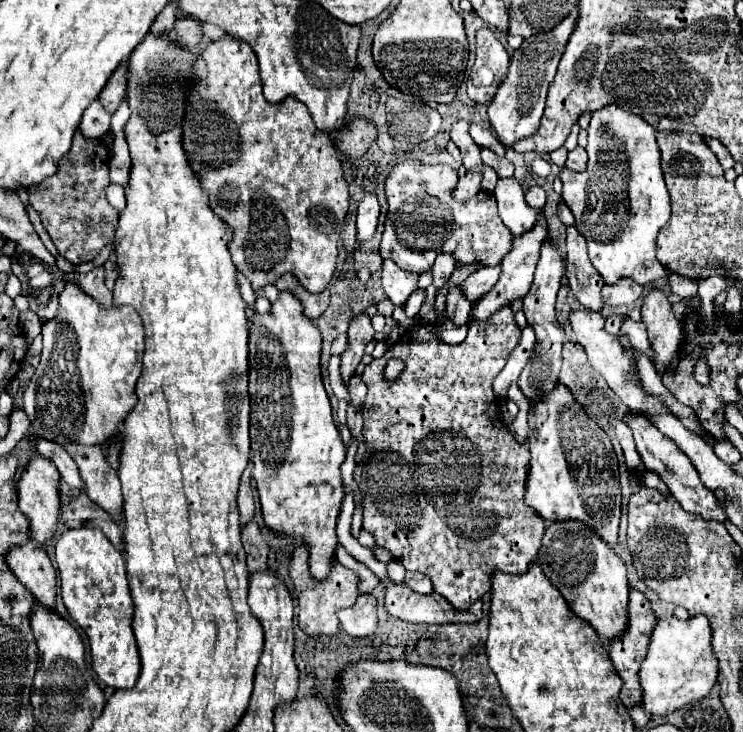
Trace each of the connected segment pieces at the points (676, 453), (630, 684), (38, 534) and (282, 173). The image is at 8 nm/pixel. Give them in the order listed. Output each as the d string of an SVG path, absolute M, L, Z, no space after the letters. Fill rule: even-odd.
M625 414L623 422L633 430L635 436L635 444L637 444L637 452L641 454L641 460L645 464L645 468L653 474L657 474L669 488L669 492L673 494L673 498L681 504L681 508L685 512L693 512L703 516L705 520L719 520L721 524L727 520L723 516L723 506L717 502L715 494L711 490L707 490L703 486L703 482L699 480L699 474L695 470L695 466L687 460L687 456L677 448L675 442L671 442L665 434L661 434L655 424L651 424L647 418L639 416L639 414Z
M633 588L633 590L631 590L631 602L629 602L629 628L627 628L627 632L625 632L619 640L611 642L611 646L609 646L611 662L613 662L617 674L619 674L621 680L623 680L621 700L623 700L623 704L625 704L627 708L641 702L641 694L643 694L643 692L641 692L641 688L639 688L639 668L641 668L643 656L647 654L647 652L645 652L645 650L647 650L647 640L649 640L649 636L651 636L651 628L655 626L655 620L657 620L657 618L653 616L651 606L649 606L649 602L645 600L645 596L643 596L639 590Z
M33 456L21 474L17 492L19 492L19 508L21 508L21 512L27 514L29 524L31 524L31 538L41 544L49 542L57 528L57 520L59 520L57 512L61 506L61 502L59 502L59 472L57 472L55 464L49 458Z
M225 36L225 38L209 44L203 52L199 52L199 58L197 58L193 70L197 72L199 82L197 82L197 86L191 88L191 96L187 100L187 114L185 114L185 122L183 122L185 124L183 126L183 148L185 148L185 154L189 158L191 168L201 178L203 188L209 192L211 210L235 228L235 236L229 242L229 252L233 256L233 262L235 262L237 270L251 282L253 290L273 286L277 278L281 278L285 274L293 274L307 292L311 292L311 294L323 292L327 288L329 280L333 278L333 272L335 272L337 242L339 242L339 236L343 232L343 222L345 222L347 208L349 208L349 186L345 182L345 176L343 176L341 162L339 162L337 150L333 146L333 140L327 134L319 132L319 128L315 128L315 122L313 122L311 114L307 112L305 104L301 104L297 100L285 100L283 104L271 104L271 102L265 100L263 90L261 90L261 80L259 80L257 56L251 50L251 46L247 46L245 42L235 40L233 36ZM245 202L247 202L247 252L245 252Z

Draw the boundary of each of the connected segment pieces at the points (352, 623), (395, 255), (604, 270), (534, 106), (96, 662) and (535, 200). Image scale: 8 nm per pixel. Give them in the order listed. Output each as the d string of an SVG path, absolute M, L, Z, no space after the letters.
M361 594L351 608L339 610L341 630L353 638L369 638L375 634L377 620L377 598L371 594Z
M413 156L397 160L385 178L387 218L381 238L381 256L407 272L429 272L439 254L449 254L457 264L497 266L511 252L513 236L497 214L491 192L479 192L465 204L453 198L457 172L449 164L425 164Z
M617 106L603 108L591 116L589 132L589 164L585 172L571 172L563 168L559 178L563 182L563 202L571 208L575 216L577 230L585 236L589 246L589 260L603 276L605 284L615 284L621 278L629 278L635 282L655 282L667 276L667 270L655 258L655 238L659 228L667 224L671 216L667 188L663 184L661 172L661 152L655 140L655 128L647 124L639 116L631 116Z
M573 8L569 12L569 16L565 16L565 20L561 20L555 28L551 28L547 32L539 32L539 34L523 40L523 44L515 50L515 54L511 58L509 74L503 80L503 84L499 86L499 90L487 110L491 126L495 128L497 138L506 150L513 142L517 142L519 138L531 136L539 128L539 120L543 116L543 108L545 108L545 100L547 100L547 90L555 78L557 64L563 56L569 36L573 34L577 18L579 18L579 10Z
M99 528L63 530L55 544L55 560L61 576L61 596L69 616L85 630L91 644L91 666L101 682L119 690L133 688L141 658L131 632L131 594L123 554L99 532Z
M533 186L527 194L525 194L525 200L531 208L537 208L541 210L545 206L545 190L541 186Z

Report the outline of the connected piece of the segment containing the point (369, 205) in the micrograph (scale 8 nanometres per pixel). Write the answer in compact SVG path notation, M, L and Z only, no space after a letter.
M365 194L365 198L359 204L357 210L357 238L359 242L371 240L377 228L377 218L379 218L379 204L375 194Z

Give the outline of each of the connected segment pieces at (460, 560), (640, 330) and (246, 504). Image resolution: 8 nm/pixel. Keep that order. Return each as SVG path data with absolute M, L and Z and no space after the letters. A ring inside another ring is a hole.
M501 308L499 312L495 312L495 316L491 316L487 322L483 320L469 320L469 334L465 338L465 342L457 344L457 346L449 346L445 342L441 342L439 338L435 338L435 326L427 326L427 324L421 324L419 328L413 328L413 330L407 330L403 334L403 338L393 344L379 360L371 360L367 366L365 366L365 372L361 374L363 382L367 384L367 398L365 398L365 404L361 408L361 414L363 414L363 438L365 438L365 456L363 460L357 464L355 468L355 474L353 478L359 482L361 486L361 492L363 496L371 496L371 500L365 502L365 512L363 512L363 530L371 532L375 542L381 546L381 548L387 548L393 558L397 558L405 570L413 570L413 572L421 572L425 574L431 584L433 584L433 592L441 594L445 600L449 600L455 608L459 610L467 610L473 602L477 602L479 598L483 598L489 590L491 590L491 584L489 584L489 576L491 572L495 570L503 570L507 574L523 574L525 568L535 560L537 556L537 550L541 546L541 538L543 538L543 532L545 532L545 522L543 518L535 516L535 512L531 512L531 508L527 508L523 504L523 496L525 496L525 484L527 484L527 468L529 468L529 448L525 444L519 444L513 436L513 432L509 432L509 428L505 426L505 422L499 418L497 414L497 398L495 398L495 392L493 392L493 380L495 376L505 368L507 364L507 358L509 354L513 352L517 340L521 336L521 330L517 328L515 324L515 318L513 318L513 310L511 308ZM391 358L399 358L403 360L403 370L399 372L399 376L395 380L387 380L385 378L385 366ZM415 480L419 480L419 484L431 484L431 498L423 498L423 496L415 496L413 490L411 490L411 484L415 484ZM385 492L397 492L399 494L399 508L395 504L395 508L389 508L389 504L385 504L385 500L381 502L381 498L377 500L377 496L385 496ZM411 512L415 512L415 528L407 528L411 524Z
M625 316L623 322L621 322L621 332L627 336L627 340L631 342L631 346L635 350L639 350L639 352L643 352L645 356L651 358L651 344L647 340L647 330L641 322L635 322L629 316Z
M251 466L243 472L241 476L241 486L239 486L239 512L241 512L241 526L249 524L253 520L253 492L251 492Z

